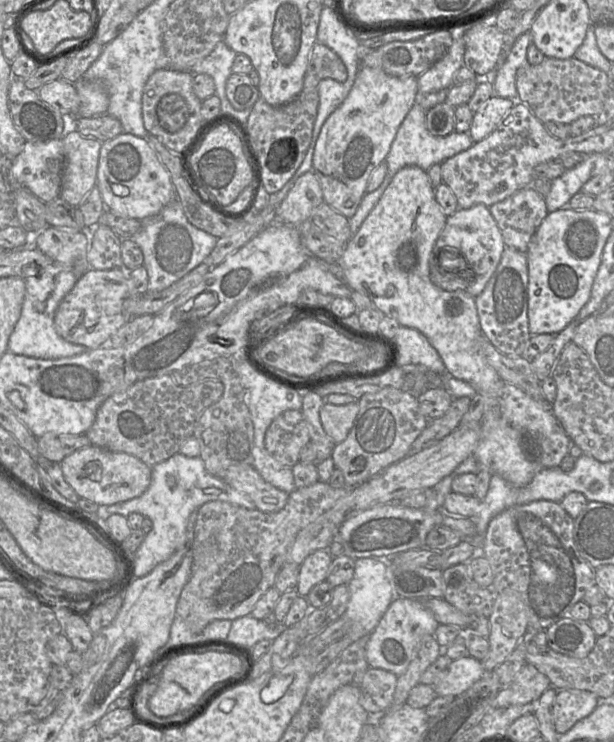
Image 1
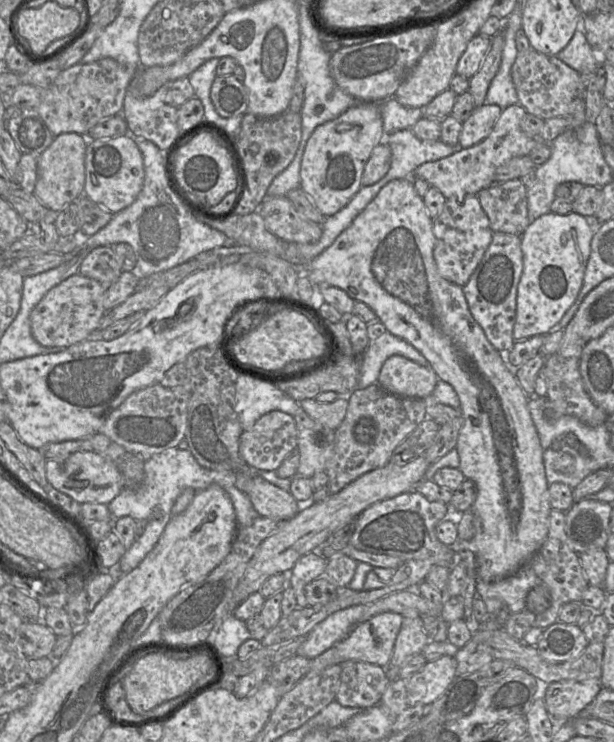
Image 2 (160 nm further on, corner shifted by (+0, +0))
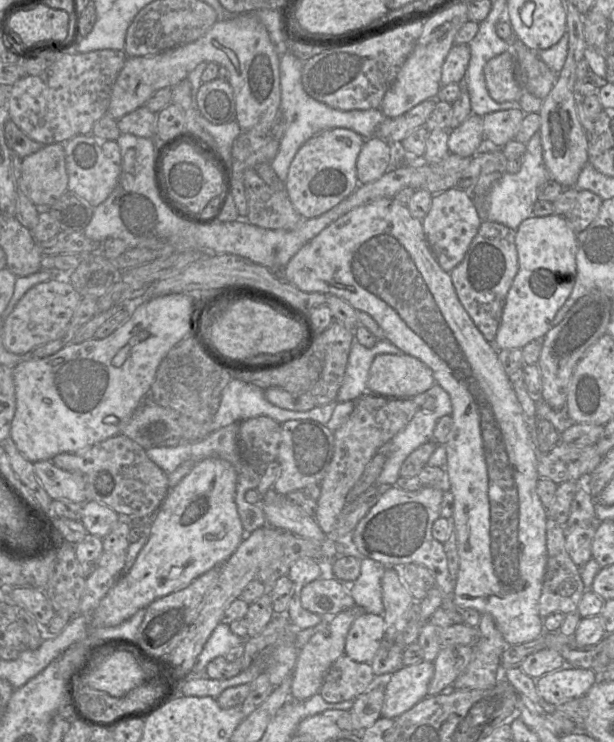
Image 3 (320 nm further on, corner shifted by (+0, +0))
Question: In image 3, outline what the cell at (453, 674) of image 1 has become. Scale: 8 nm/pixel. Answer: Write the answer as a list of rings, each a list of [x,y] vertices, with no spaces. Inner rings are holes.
[[[422,661],[420,664],[404,666],[395,673],[389,675],[387,679],[381,679],[384,683],[384,702],[381,709],[381,716],[384,718],[396,719],[426,698],[428,686],[433,675],[433,662]]]

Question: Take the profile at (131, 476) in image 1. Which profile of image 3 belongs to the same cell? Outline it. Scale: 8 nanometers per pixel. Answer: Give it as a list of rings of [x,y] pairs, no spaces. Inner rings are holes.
[[[51,460],[33,463],[37,479],[51,499],[66,499],[83,504],[87,501],[85,479],[80,473],[72,473],[56,467]]]

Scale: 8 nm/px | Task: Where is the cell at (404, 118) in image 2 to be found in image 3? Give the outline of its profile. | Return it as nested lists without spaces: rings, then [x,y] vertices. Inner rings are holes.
[[[289,49],[285,54],[279,54],[277,52],[277,55],[279,57],[281,87],[280,114],[285,119],[286,129],[283,137],[279,141],[280,146],[278,153],[274,160],[270,163],[270,166],[279,179],[285,183],[290,164],[296,153],[307,140],[317,133],[333,128],[346,128],[367,139],[374,136],[377,126],[387,119],[387,117],[385,117],[378,108],[344,111],[332,108],[313,99],[305,92],[301,81],[302,65],[305,61],[298,59],[290,52]]]

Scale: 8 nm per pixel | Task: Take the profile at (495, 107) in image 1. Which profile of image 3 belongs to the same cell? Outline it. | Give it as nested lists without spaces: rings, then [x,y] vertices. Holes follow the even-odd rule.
[[[471,114],[463,123],[450,130],[448,149],[450,154],[471,157],[485,146],[483,116]]]

